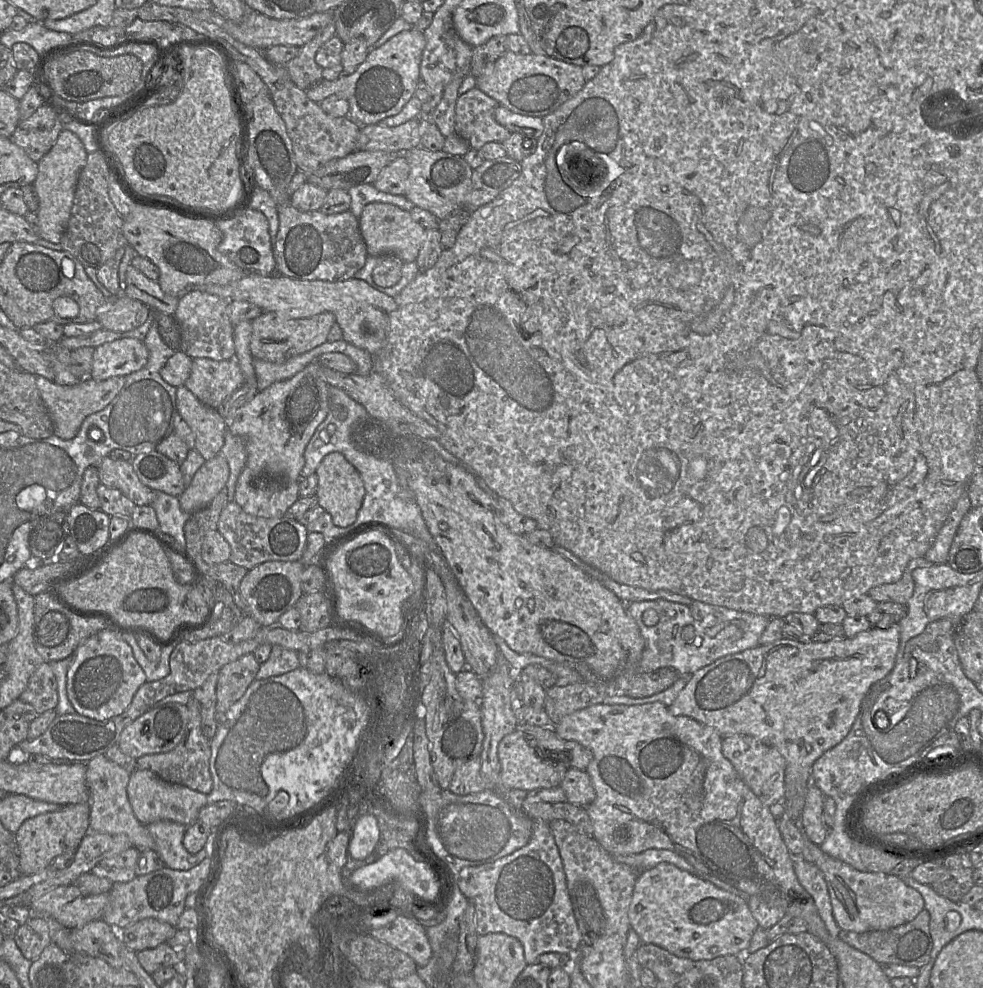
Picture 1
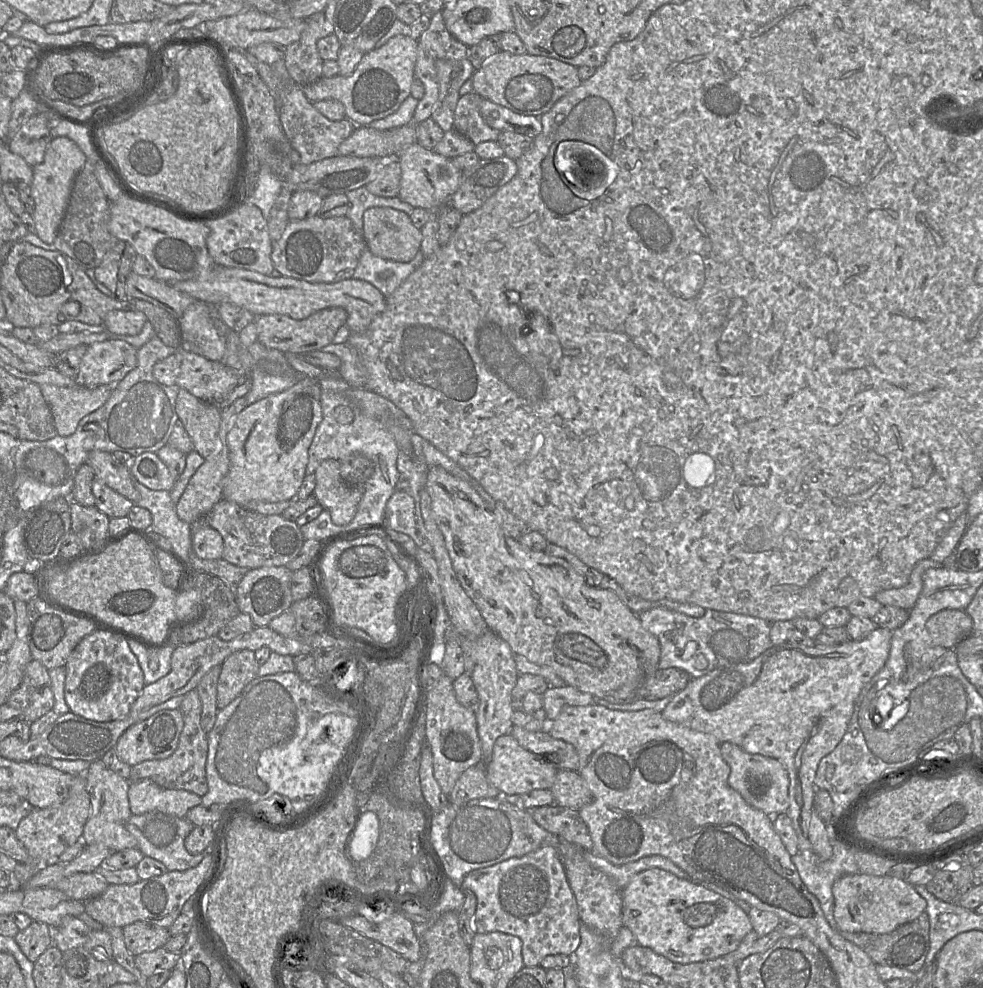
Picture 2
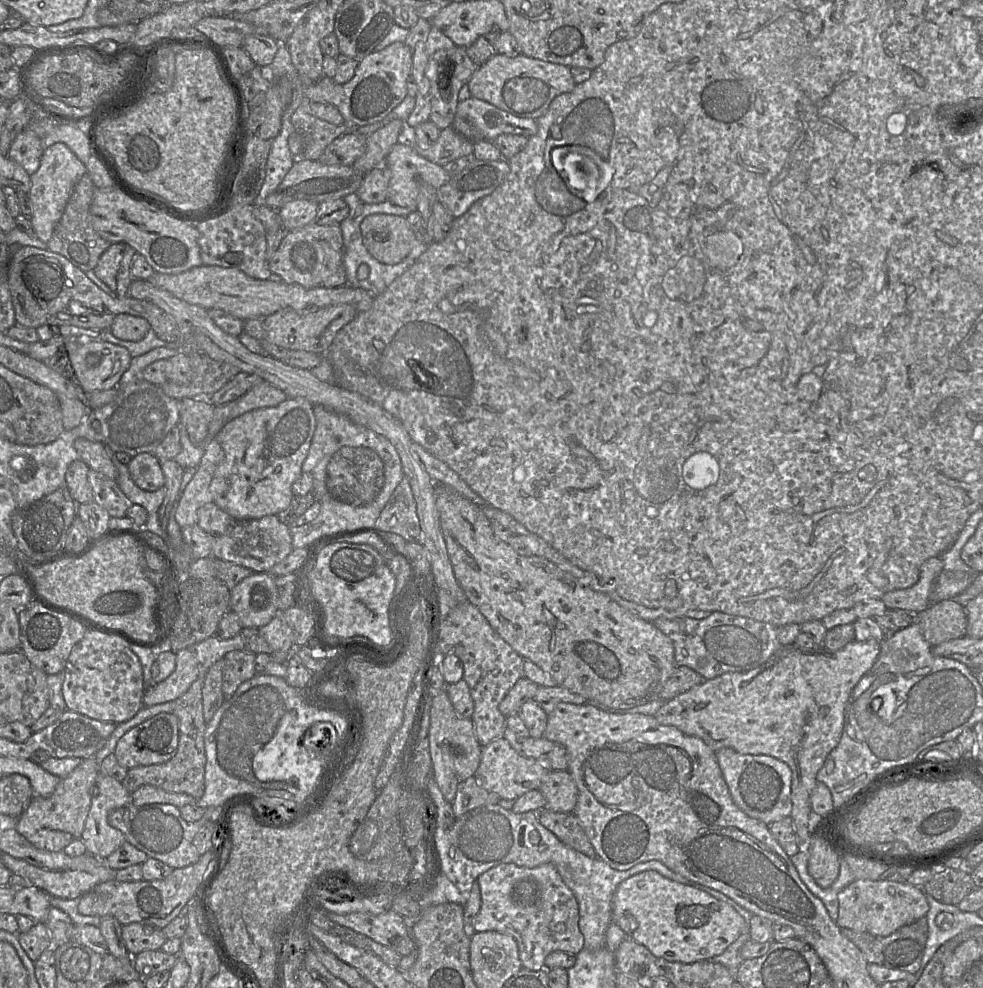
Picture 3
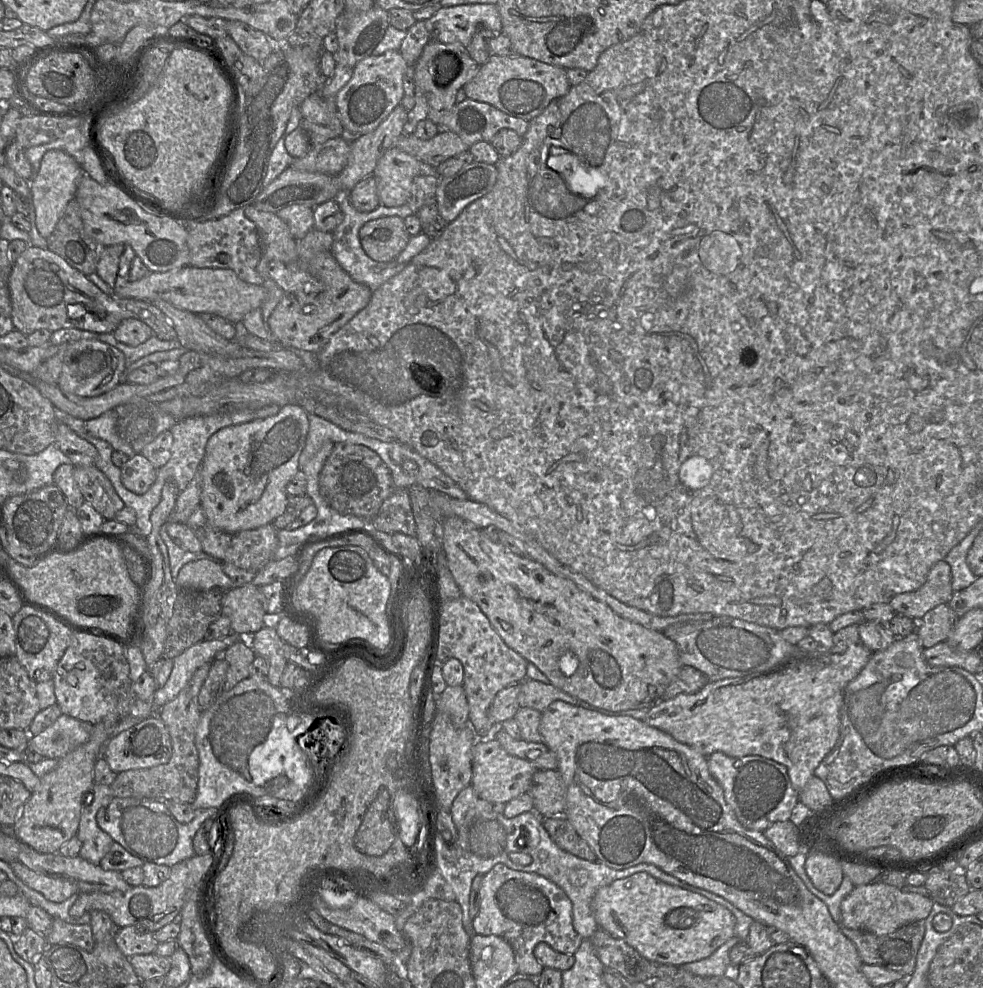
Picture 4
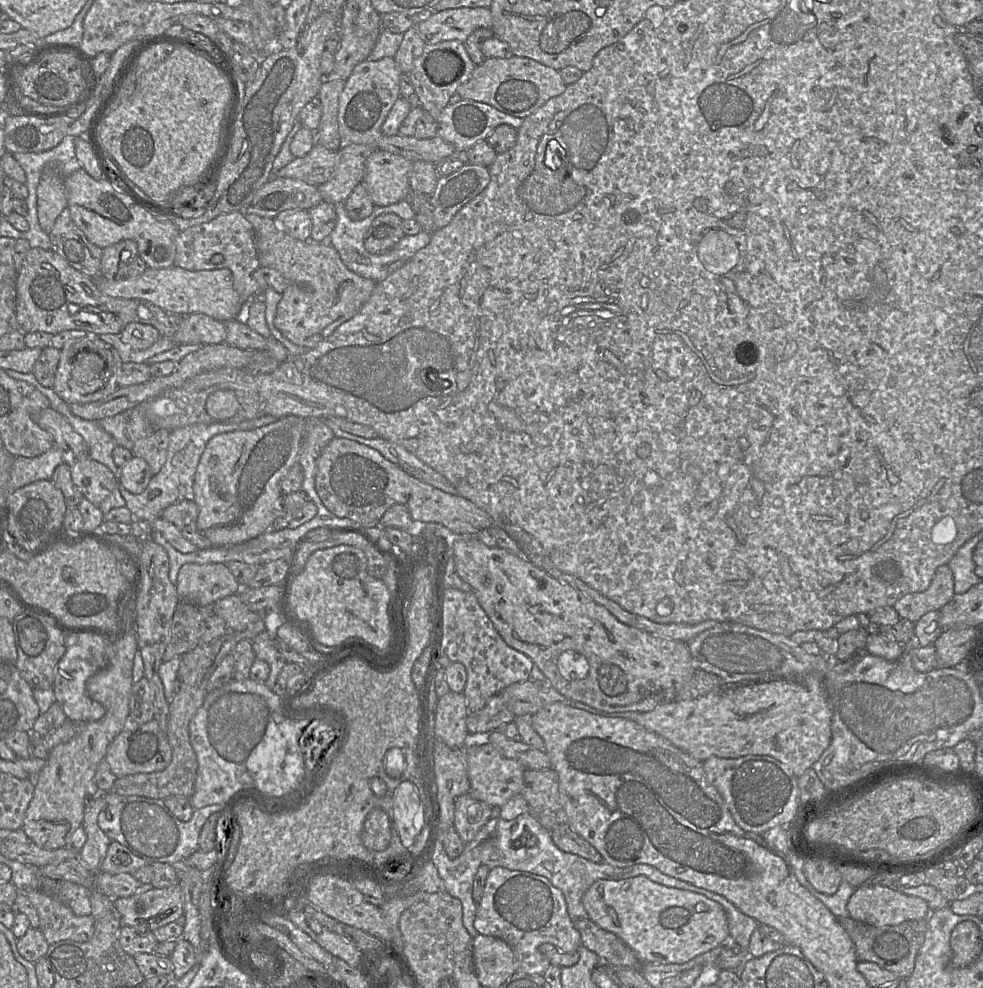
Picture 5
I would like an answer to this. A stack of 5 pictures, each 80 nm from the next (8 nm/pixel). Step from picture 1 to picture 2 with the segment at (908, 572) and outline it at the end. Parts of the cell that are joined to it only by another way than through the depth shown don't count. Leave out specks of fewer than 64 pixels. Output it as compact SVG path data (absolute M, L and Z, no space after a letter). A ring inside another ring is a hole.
M929 558L922 559L914 566L909 581L905 586L880 591L874 598L883 606L895 606L910 611L921 593L923 573L929 568L939 566L942 565Z

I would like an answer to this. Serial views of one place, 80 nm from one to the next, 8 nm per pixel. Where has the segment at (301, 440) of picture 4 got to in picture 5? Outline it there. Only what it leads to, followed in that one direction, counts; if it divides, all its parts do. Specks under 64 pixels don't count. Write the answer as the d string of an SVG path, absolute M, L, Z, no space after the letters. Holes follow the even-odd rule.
M287 416L253 430L218 434L208 441L194 477L193 501L199 509L197 528L214 547L232 546L256 538L270 530L276 518L283 516L280 483L298 462L305 428L305 418Z

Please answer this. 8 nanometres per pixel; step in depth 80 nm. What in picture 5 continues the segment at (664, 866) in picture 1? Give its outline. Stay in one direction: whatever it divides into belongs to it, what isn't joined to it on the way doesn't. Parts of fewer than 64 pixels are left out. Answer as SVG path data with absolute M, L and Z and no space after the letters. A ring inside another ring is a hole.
M646 876L622 880L596 880L582 896L588 918L602 929L621 938L642 963L681 964L717 947L729 936L724 908L699 893L667 887Z

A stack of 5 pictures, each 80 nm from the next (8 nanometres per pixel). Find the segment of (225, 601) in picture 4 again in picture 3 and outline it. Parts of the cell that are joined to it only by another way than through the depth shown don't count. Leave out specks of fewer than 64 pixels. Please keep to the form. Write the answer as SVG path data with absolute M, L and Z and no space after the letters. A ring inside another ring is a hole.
M267 572L253 573L231 589L231 611L239 616L243 628L260 629L278 615L278 590L275 578Z

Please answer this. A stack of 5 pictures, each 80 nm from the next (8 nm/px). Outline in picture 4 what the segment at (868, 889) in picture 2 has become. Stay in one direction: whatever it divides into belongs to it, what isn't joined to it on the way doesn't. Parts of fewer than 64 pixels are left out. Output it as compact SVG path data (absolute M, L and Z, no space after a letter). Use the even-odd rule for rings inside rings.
M884 883L858 885L841 902L841 925L876 935L887 935L915 921L925 920L933 906L929 896L906 892Z

